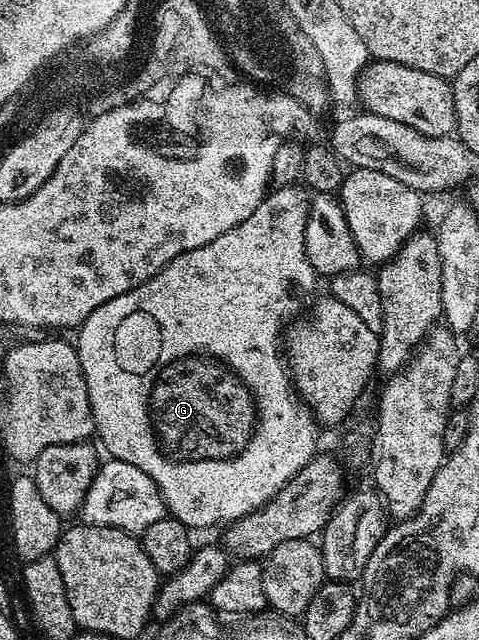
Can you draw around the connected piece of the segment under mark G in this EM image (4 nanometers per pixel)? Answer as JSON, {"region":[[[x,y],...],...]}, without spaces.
{"region":[[[291,186],[275,187],[264,195],[262,204],[258,204],[258,208],[254,208],[254,212],[250,212],[250,216],[246,216],[246,220],[242,220],[235,230],[222,232],[222,236],[218,236],[218,240],[212,244],[202,244],[202,248],[184,252],[182,256],[170,260],[170,264],[163,266],[138,288],[122,296],[114,296],[114,300],[106,300],[106,304],[102,304],[102,308],[94,308],[94,312],[90,312],[90,316],[86,316],[86,320],[75,331],[74,345],[78,360],[82,360],[82,372],[86,376],[86,388],[90,392],[96,425],[95,437],[100,438],[101,442],[99,445],[104,445],[112,458],[134,464],[134,468],[142,468],[142,472],[146,472],[146,476],[158,484],[158,492],[167,513],[193,531],[236,522],[242,516],[262,508],[293,476],[302,472],[302,468],[306,468],[306,464],[310,464],[310,460],[318,453],[316,441],[320,438],[321,427],[312,407],[294,393],[288,364],[282,353],[282,335],[286,323],[303,311],[300,309],[304,301],[306,306],[317,293],[318,283],[318,276],[309,267],[306,248],[302,244],[306,236],[304,221],[308,215],[309,199],[300,198],[297,190]]]}

